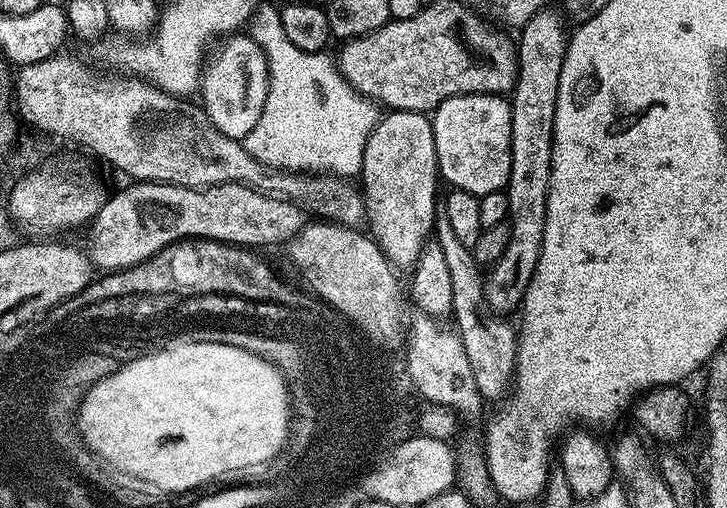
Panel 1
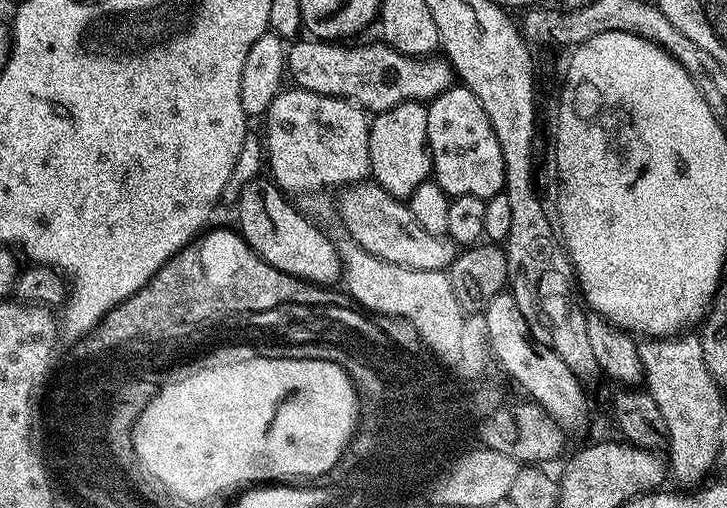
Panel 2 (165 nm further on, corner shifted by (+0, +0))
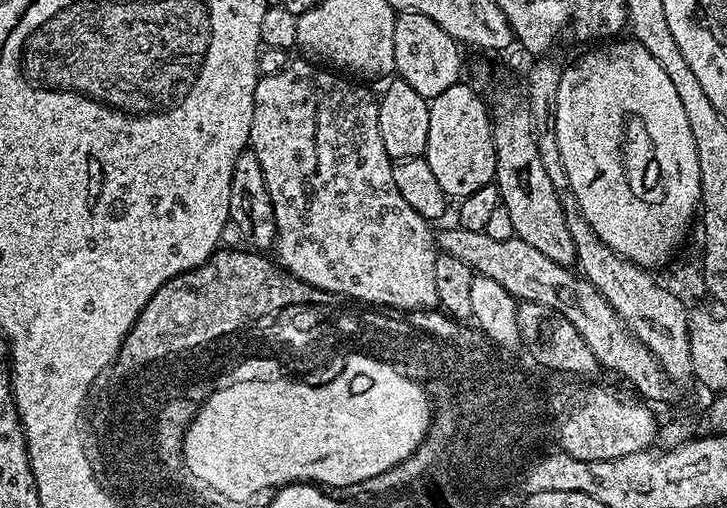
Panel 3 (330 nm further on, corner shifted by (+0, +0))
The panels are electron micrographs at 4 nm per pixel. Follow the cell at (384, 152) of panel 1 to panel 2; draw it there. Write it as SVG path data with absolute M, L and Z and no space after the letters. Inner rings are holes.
M404 100L385 112L375 113L368 125L370 176L397 198L408 198L418 185L432 176L432 153L428 150L427 107L419 100Z

